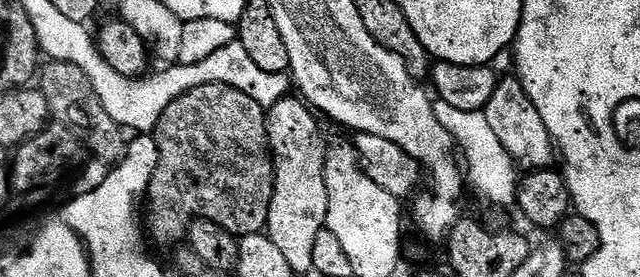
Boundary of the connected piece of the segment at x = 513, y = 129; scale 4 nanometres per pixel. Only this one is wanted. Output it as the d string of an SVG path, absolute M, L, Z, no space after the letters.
M500 77L495 83L493 96L489 96L489 104L481 111L493 136L501 140L501 148L505 148L508 159L524 171L546 170L556 161L557 147L555 141L549 136L549 128L545 128L545 120L541 120L541 112L527 99L527 93L518 77Z

